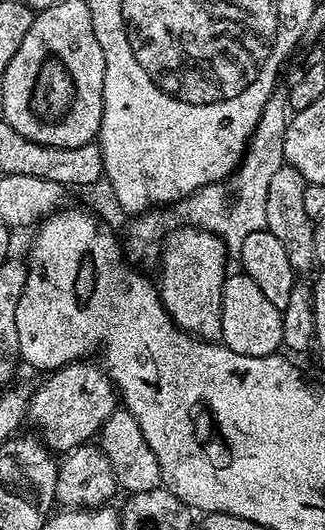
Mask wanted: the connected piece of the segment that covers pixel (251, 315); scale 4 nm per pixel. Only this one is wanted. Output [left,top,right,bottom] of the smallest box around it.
[220,273,284,357]

